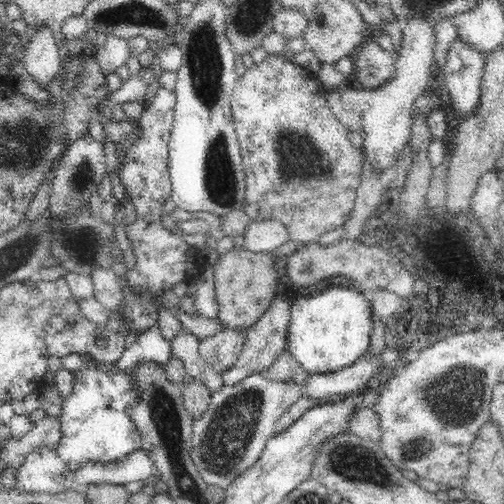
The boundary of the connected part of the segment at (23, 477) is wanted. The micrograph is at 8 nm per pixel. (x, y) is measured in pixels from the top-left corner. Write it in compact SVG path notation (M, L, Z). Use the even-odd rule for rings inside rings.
M38 448L28 453L18 469L14 489L26 492L63 493L76 487L73 471L62 461L55 448Z

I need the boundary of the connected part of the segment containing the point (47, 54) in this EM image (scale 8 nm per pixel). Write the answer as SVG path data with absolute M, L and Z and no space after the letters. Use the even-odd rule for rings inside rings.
M38 26L29 33L30 40L28 44L24 44L22 61L28 74L44 89L44 86L56 79L56 74L62 69L58 46L52 30L47 26Z

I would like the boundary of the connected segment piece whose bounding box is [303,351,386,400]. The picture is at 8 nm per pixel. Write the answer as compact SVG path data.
M364 353L354 364L338 372L326 372L324 374L308 373L306 385L303 386L307 396L322 400L326 396L334 394L346 394L354 392L366 386L378 370L386 366L381 354Z

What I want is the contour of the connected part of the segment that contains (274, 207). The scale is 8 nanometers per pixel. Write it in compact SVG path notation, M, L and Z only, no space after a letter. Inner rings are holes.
M270 53L235 80L233 91L231 111L246 175L246 200L242 209L250 220L277 220L286 227L288 241L303 245L318 242L320 235L343 225L354 208L362 182L364 153L362 148L354 147L348 139L350 130L330 110L327 91L315 73L296 65L285 54Z

